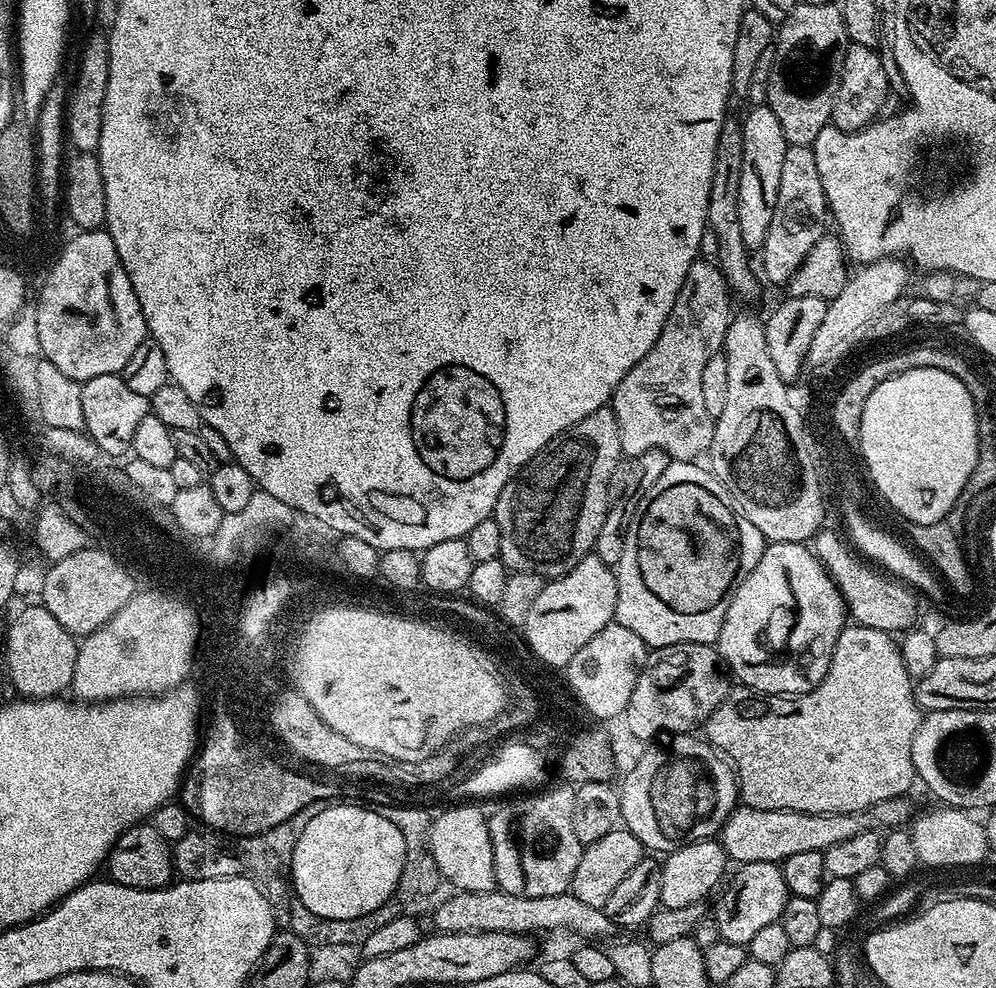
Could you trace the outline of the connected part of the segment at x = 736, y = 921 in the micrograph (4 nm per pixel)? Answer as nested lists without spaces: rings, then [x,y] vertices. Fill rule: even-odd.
[[[750,862],[739,865],[735,870],[737,872],[733,876],[731,873],[723,885],[724,893],[723,888],[719,893],[721,896],[716,904],[714,919],[721,940],[747,946],[757,930],[763,930],[765,926],[779,921],[790,893],[786,886],[783,867],[779,863]]]

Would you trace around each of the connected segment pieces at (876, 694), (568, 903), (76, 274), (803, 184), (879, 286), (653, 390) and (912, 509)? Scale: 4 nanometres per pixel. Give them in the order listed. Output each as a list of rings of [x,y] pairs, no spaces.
[[[853,623],[851,626],[845,626],[840,632],[838,642],[834,646],[834,654],[826,678],[822,678],[822,682],[817,688],[801,696],[768,696],[765,692],[755,692],[752,688],[733,687],[728,695],[724,697],[724,703],[719,704],[708,715],[702,732],[708,743],[730,761],[736,773],[739,799],[747,807],[757,808],[758,810],[809,812],[810,814],[865,812],[867,808],[873,808],[878,802],[886,802],[895,796],[907,797],[909,795],[908,791],[912,788],[912,780],[914,784],[917,779],[916,767],[912,761],[912,743],[914,742],[914,734],[920,728],[921,719],[922,709],[916,703],[914,680],[906,670],[899,643],[887,632]]]
[[[499,890],[491,892],[462,892],[444,900],[436,908],[432,916],[432,924],[439,932],[552,932],[561,928],[564,932],[573,932],[576,936],[584,936],[585,941],[600,942],[603,936],[615,937],[618,925],[599,908],[586,906],[579,898],[574,898],[571,891],[562,894],[550,894],[542,898],[526,898],[506,894]]]
[[[80,230],[75,234],[77,236],[64,249],[59,249],[56,265],[53,263],[47,269],[39,285],[40,297],[34,300],[34,311],[38,318],[40,356],[54,362],[66,378],[83,382],[98,378],[98,374],[123,373],[134,350],[138,350],[149,335],[134,286],[130,286],[130,278],[118,258],[118,250],[114,250],[114,238],[110,238],[107,230]]]
[[[789,144],[786,154],[782,157],[782,178],[778,178],[778,202],[774,202],[774,214],[770,218],[770,230],[766,230],[764,242],[759,249],[760,260],[764,263],[763,279],[772,284],[787,285],[790,279],[802,266],[806,254],[814,250],[814,242],[826,234],[824,223],[829,223],[828,199],[822,190],[822,178],[818,174],[818,158],[814,158],[814,150],[811,146],[798,146]]]
[[[900,258],[875,260],[872,264],[857,267],[849,275],[846,286],[842,286],[842,294],[828,301],[826,318],[822,318],[822,326],[818,326],[818,331],[814,333],[808,355],[816,361],[834,361],[849,346],[859,345],[865,339],[866,329],[874,318],[882,314],[882,310],[895,299],[905,295],[904,287],[908,284],[907,267],[909,265]]]
[[[697,258],[690,266],[690,270],[686,270],[686,282],[682,282],[682,290],[678,294],[678,298],[674,302],[674,306],[670,310],[670,318],[666,318],[666,326],[662,326],[662,334],[658,334],[658,338],[654,342],[654,346],[650,346],[647,354],[640,359],[637,364],[626,374],[626,378],[622,378],[622,382],[618,382],[618,386],[614,390],[610,407],[612,412],[618,418],[618,438],[620,439],[620,451],[625,457],[635,458],[641,456],[646,450],[662,450],[673,461],[690,460],[695,461],[696,456],[702,457],[709,451],[711,439],[714,438],[714,430],[716,421],[706,410],[706,401],[702,398],[702,370],[706,370],[706,362],[710,362],[710,358],[721,355],[724,339],[727,336],[728,324],[734,315],[734,307],[732,308],[733,297],[729,293],[727,278],[725,278],[716,262]]]
[[[930,368],[910,369],[906,373],[898,373],[888,381],[882,382],[865,400],[861,416],[861,436],[858,452],[859,455],[864,455],[862,464],[866,469],[867,479],[870,481],[872,488],[873,486],[876,487],[884,495],[885,502],[898,515],[905,516],[908,519],[907,523],[909,525],[941,523],[948,514],[948,511],[954,506],[955,500],[962,493],[963,487],[966,486],[971,476],[971,471],[974,470],[978,462],[979,422],[977,420],[977,406],[973,400],[973,389],[968,389],[967,387],[969,385],[965,381],[955,377],[954,374],[947,373],[946,370]]]

